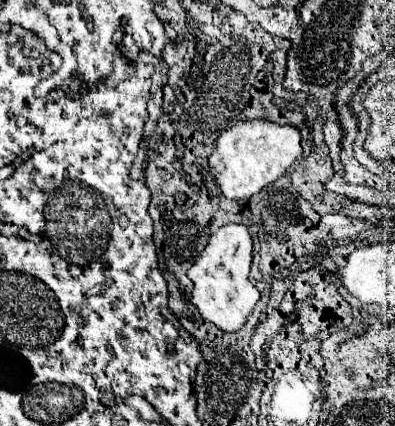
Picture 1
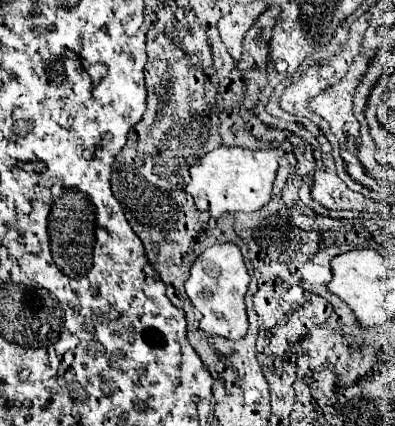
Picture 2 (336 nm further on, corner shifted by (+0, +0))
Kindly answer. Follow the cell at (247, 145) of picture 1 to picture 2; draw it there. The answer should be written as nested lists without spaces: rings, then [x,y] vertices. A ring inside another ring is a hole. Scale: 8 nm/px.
[[[218,147],[190,167],[190,183],[186,185],[186,191],[192,195],[196,209],[210,213],[214,219],[226,213],[258,211],[270,201],[272,183],[282,157],[282,149],[250,151],[242,147]]]

